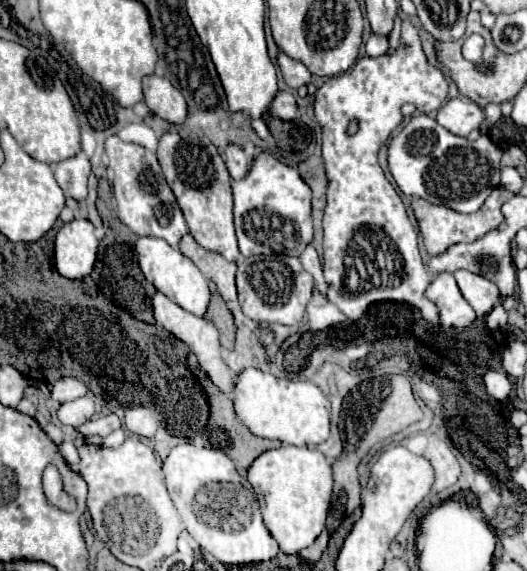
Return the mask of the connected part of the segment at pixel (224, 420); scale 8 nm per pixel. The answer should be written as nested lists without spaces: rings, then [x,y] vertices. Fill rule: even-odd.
[[[194,353],[188,355],[188,367],[190,367],[190,371],[196,375],[198,383],[204,387],[204,391],[206,391],[206,395],[208,395],[210,415],[208,415],[208,427],[204,427],[204,435],[206,435],[206,439],[210,441],[210,445],[212,445],[214,449],[224,451],[224,453],[236,463],[236,469],[238,469],[242,475],[248,471],[250,463],[252,463],[260,453],[264,453],[264,451],[268,451],[268,449],[276,449],[276,447],[280,447],[280,441],[264,439],[264,437],[258,437],[258,435],[254,435],[252,431],[248,431],[248,427],[236,417],[236,413],[234,413],[234,405],[232,405],[232,399],[230,399],[228,395],[224,395],[222,391],[218,391],[218,387],[208,379],[208,375],[200,369],[200,365],[198,365]]]

